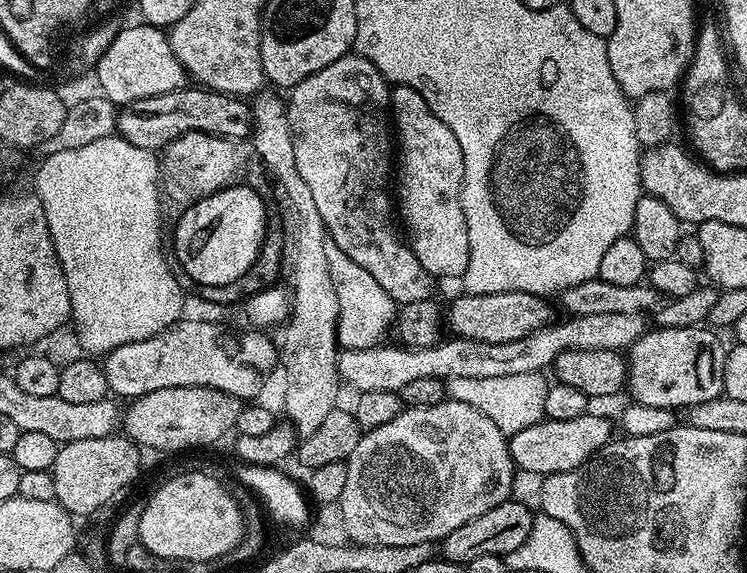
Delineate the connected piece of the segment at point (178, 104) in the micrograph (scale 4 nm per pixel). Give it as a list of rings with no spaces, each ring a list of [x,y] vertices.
[[[185,86],[123,105],[116,118],[116,132],[134,146],[153,150],[165,148],[174,142],[174,138],[187,132],[205,132],[227,140],[247,141],[252,134],[252,113],[239,96],[227,96],[203,86]]]

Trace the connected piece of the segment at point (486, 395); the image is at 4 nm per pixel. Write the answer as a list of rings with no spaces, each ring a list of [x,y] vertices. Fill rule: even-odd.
[[[538,372],[530,374],[509,374],[506,378],[454,378],[447,381],[446,392],[458,402],[466,402],[466,406],[474,406],[474,410],[482,410],[502,434],[511,437],[518,434],[526,426],[534,426],[537,420],[545,419],[546,390],[549,381]]]

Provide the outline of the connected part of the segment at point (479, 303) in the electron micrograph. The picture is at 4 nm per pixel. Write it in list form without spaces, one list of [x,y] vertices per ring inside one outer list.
[[[535,292],[460,294],[446,308],[446,324],[452,336],[474,338],[478,342],[514,342],[514,338],[526,338],[526,334],[553,323],[552,308],[544,300],[547,299]]]

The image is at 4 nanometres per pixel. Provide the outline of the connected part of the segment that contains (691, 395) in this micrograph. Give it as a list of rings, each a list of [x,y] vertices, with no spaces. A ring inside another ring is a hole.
[[[656,326],[645,332],[626,352],[630,369],[626,385],[627,395],[632,395],[631,399],[642,406],[658,406],[673,410],[687,410],[695,404],[720,399],[724,390],[722,372],[726,344],[715,335],[719,336],[708,326]]]

